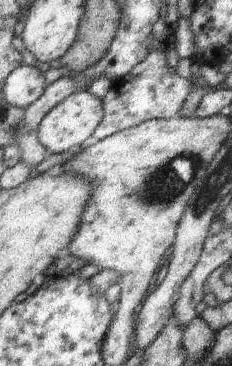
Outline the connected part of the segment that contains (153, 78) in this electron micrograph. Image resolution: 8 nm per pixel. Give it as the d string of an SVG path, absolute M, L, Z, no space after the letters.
M151 51L127 75L113 82L102 99L104 117L95 132L86 140L88 145L95 144L116 132L137 126L151 119L172 119L178 116L185 99L195 83L191 77L180 77L176 72L169 72L167 56L163 51Z

